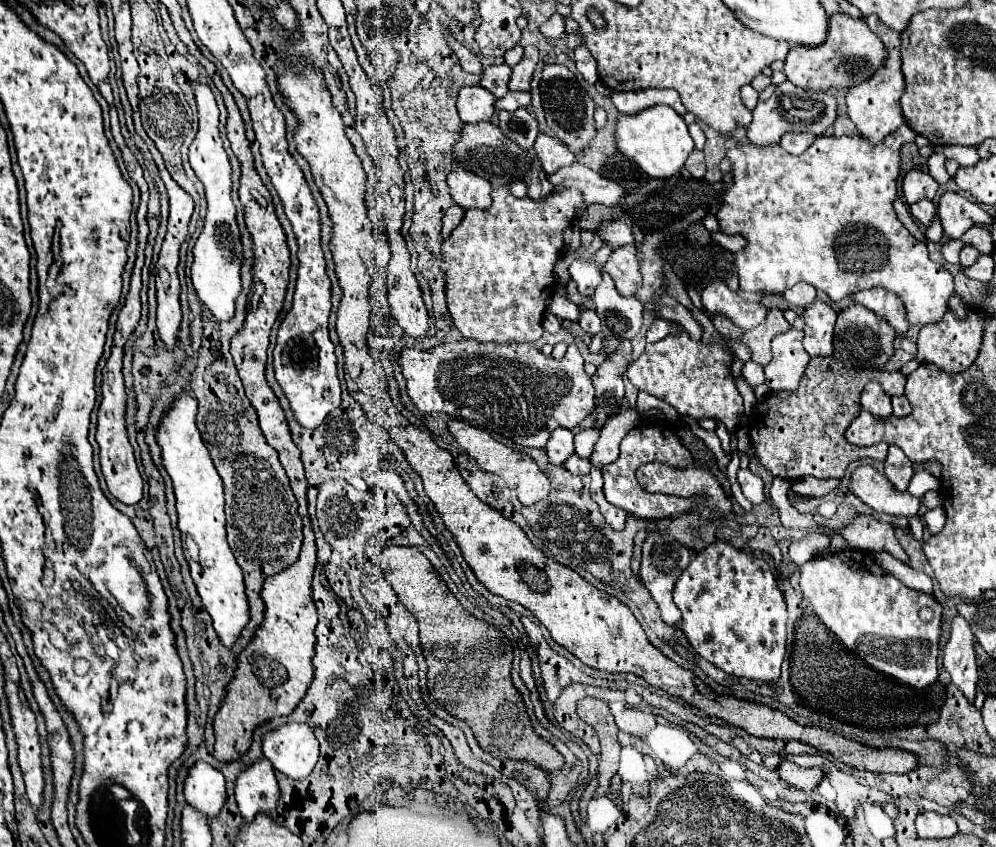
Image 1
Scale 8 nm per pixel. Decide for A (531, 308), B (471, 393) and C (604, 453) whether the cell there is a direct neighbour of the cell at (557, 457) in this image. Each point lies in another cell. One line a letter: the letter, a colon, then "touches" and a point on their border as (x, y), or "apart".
A: apart
B: touches (552, 433)
C: apart

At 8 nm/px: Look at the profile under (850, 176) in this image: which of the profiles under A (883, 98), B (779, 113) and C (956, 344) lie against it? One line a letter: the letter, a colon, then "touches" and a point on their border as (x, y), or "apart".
A: touches (882, 139)
B: touches (764, 145)
C: touches (935, 322)

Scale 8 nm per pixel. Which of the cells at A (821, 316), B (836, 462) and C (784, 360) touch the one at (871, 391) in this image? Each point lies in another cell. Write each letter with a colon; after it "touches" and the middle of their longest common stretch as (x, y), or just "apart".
A: apart
B: touches (879, 385)
C: apart

